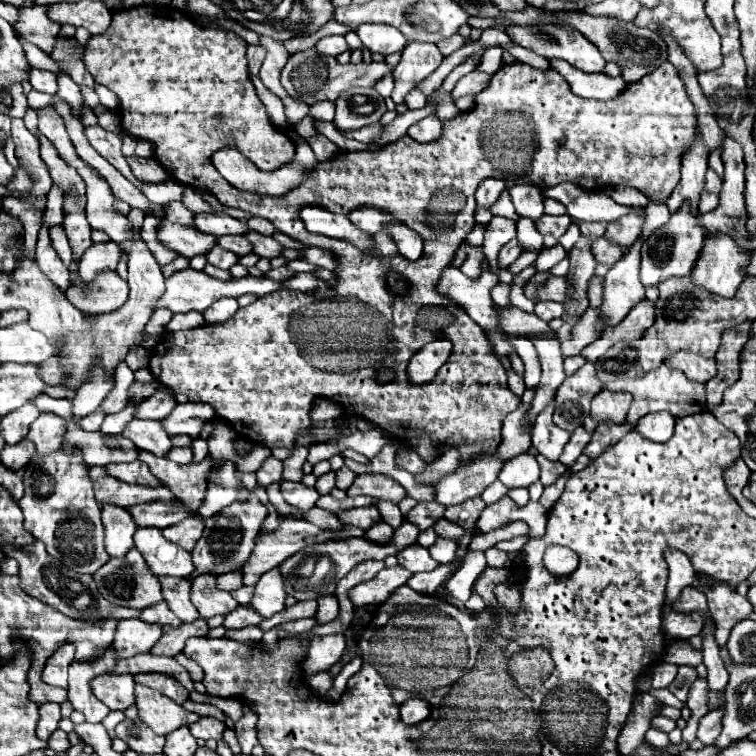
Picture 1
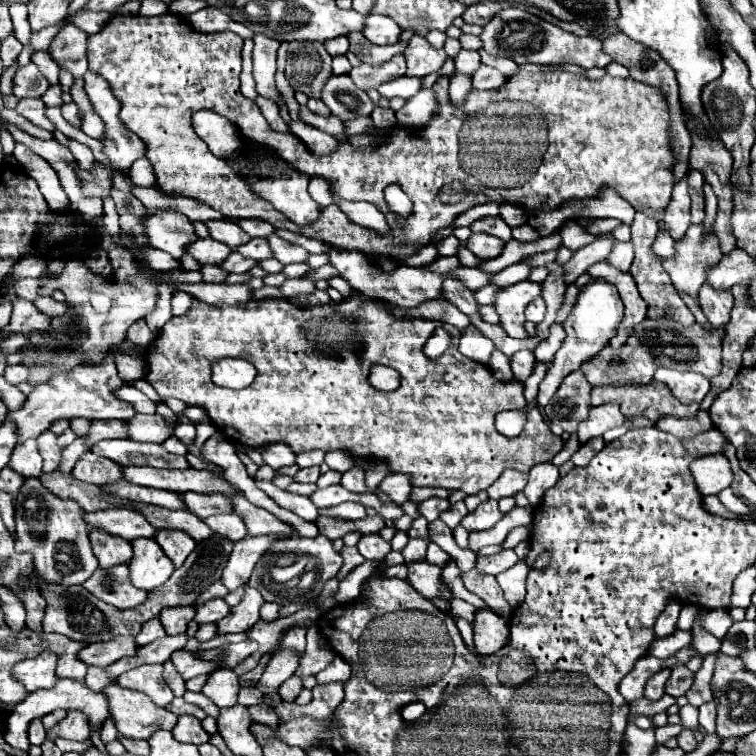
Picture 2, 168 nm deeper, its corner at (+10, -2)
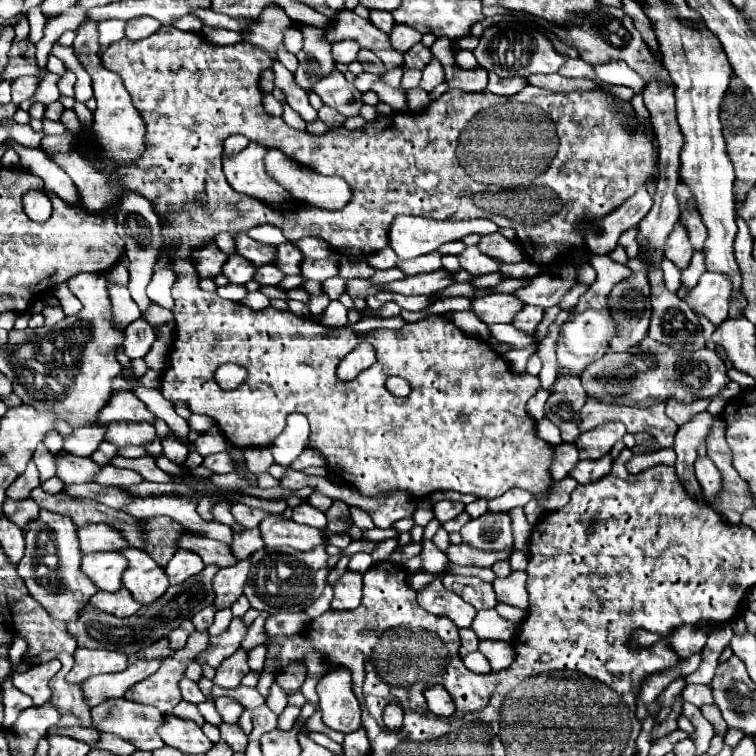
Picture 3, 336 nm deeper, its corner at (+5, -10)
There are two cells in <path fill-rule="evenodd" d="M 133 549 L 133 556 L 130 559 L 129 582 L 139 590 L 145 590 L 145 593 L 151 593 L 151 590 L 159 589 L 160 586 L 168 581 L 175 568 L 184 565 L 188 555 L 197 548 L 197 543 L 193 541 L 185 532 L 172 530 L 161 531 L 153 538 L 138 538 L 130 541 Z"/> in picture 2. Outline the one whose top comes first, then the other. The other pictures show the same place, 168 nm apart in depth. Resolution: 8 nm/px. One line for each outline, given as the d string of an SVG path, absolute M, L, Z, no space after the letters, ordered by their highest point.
M177 530L161 531L155 535L154 541L160 545L160 548L170 558L175 568L184 565L188 555L197 548L197 543L193 541L192 537Z
M138 538L130 541L133 556L130 559L129 582L145 593L159 589L168 581L175 566L153 538Z

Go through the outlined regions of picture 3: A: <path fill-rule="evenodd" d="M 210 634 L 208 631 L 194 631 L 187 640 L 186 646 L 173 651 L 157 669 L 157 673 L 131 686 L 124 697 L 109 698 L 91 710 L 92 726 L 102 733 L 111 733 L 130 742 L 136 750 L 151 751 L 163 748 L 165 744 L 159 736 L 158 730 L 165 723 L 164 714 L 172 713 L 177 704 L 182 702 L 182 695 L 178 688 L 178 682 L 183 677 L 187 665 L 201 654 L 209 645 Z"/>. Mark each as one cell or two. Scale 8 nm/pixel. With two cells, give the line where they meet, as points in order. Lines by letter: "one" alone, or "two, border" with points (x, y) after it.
A: two, border (124, 698), (152, 705), (163, 715)

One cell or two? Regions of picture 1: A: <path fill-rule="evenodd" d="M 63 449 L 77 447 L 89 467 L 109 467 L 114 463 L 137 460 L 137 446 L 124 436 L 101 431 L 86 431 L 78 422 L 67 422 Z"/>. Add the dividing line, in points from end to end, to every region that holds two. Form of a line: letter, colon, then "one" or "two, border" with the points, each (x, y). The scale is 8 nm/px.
A: one

